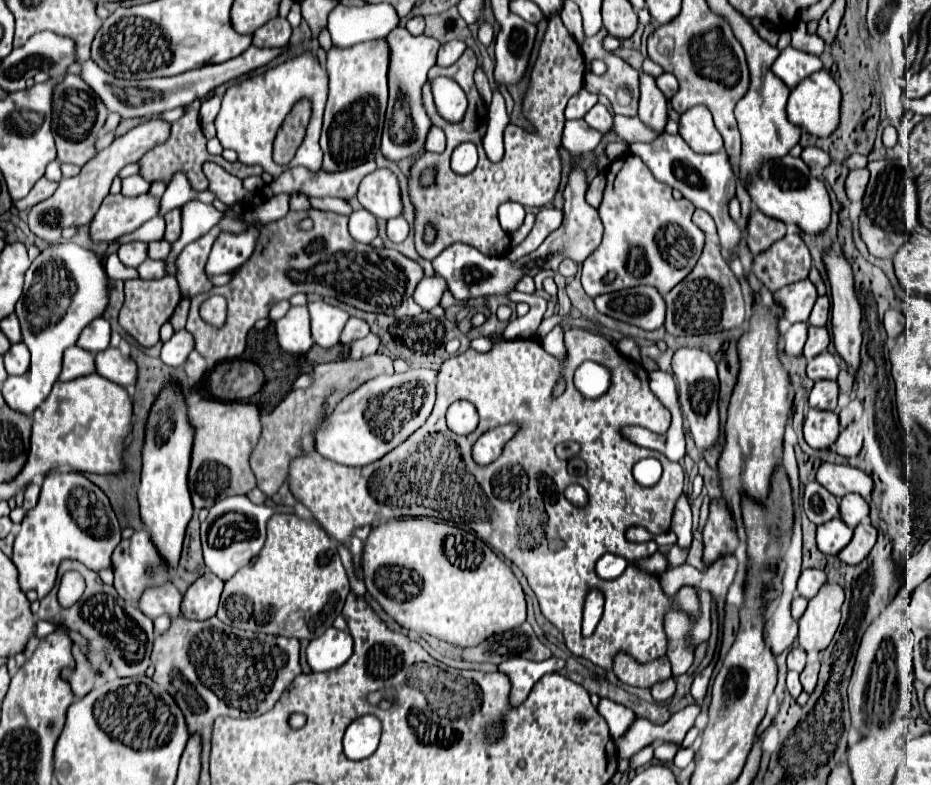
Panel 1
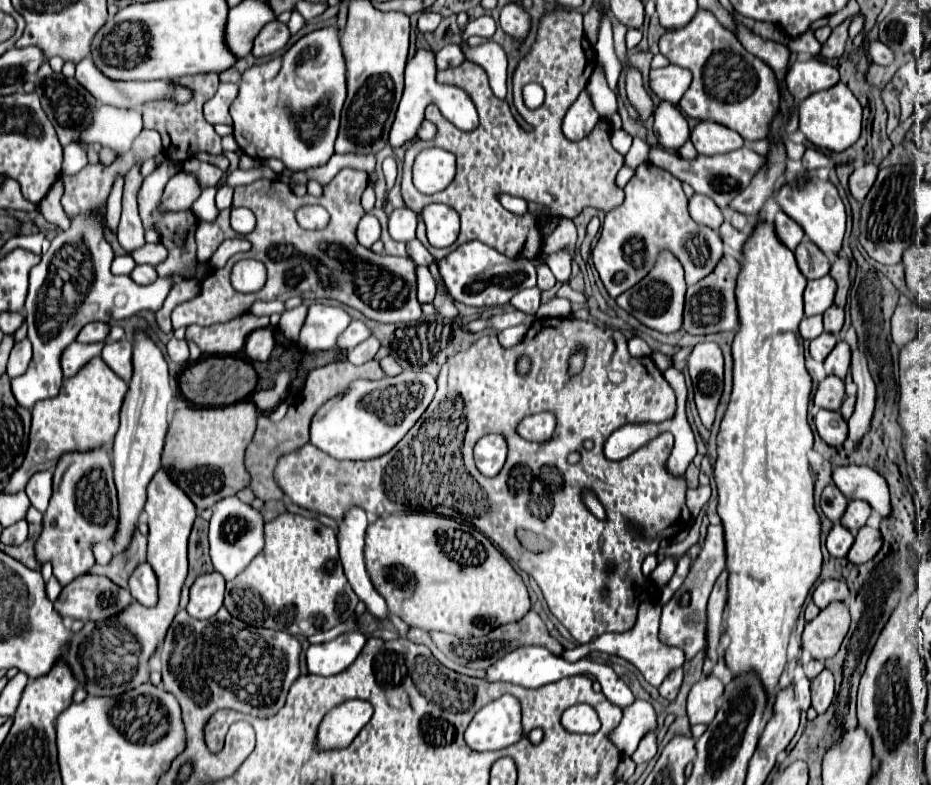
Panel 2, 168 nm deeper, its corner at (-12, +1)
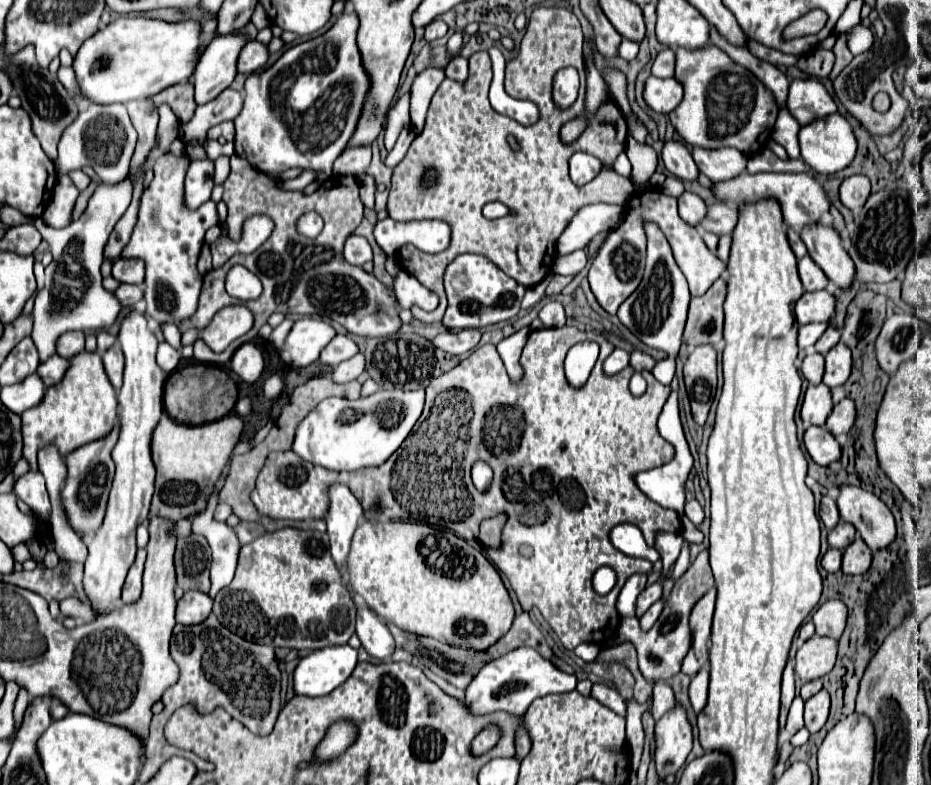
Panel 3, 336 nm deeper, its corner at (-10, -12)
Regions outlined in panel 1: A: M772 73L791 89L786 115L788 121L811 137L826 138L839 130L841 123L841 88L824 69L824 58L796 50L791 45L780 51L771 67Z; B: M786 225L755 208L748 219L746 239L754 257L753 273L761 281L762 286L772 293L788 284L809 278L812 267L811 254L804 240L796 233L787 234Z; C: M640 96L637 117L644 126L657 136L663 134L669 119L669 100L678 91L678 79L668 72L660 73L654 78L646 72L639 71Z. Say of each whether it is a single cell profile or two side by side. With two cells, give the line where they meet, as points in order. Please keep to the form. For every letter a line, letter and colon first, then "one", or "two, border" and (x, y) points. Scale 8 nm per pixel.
A: two, border (823, 69), (812, 73), (795, 88), (791, 89)
B: two, border (787, 234), (770, 246), (754, 258)
C: two, border (655, 78), (655, 86), (668, 100)

